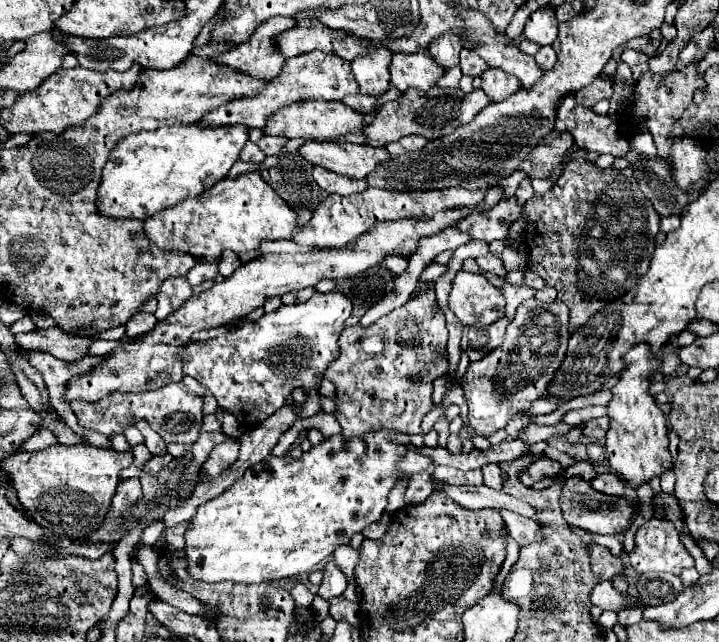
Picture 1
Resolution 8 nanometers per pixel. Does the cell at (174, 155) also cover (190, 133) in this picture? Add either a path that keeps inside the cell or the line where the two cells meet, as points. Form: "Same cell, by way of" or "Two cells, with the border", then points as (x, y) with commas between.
Same cell, by way of (176, 155)

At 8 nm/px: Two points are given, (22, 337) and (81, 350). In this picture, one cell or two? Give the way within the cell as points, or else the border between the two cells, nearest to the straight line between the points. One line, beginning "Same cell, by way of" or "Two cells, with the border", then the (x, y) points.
Same cell, by way of (51, 344)

